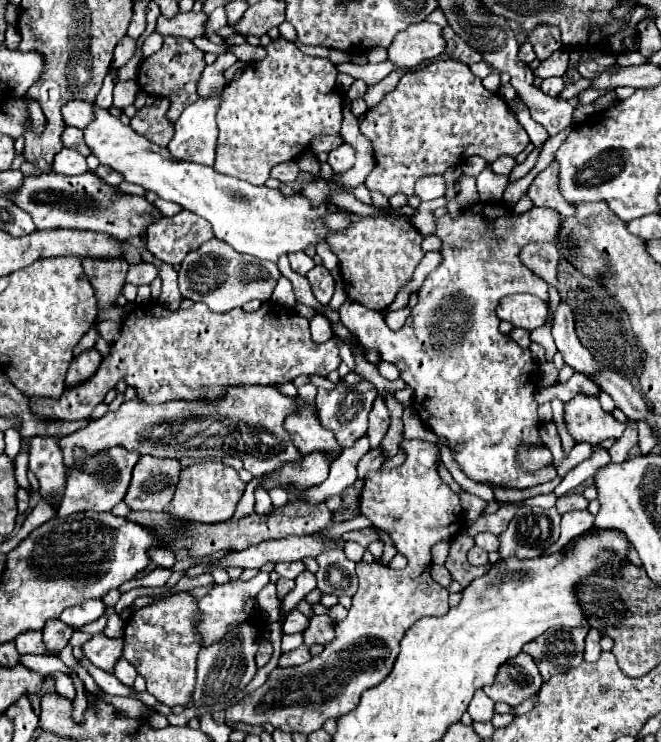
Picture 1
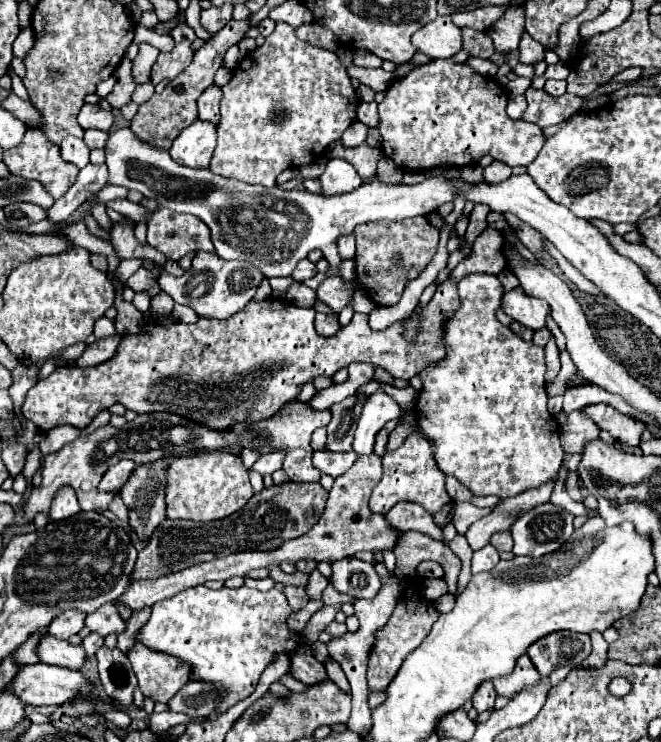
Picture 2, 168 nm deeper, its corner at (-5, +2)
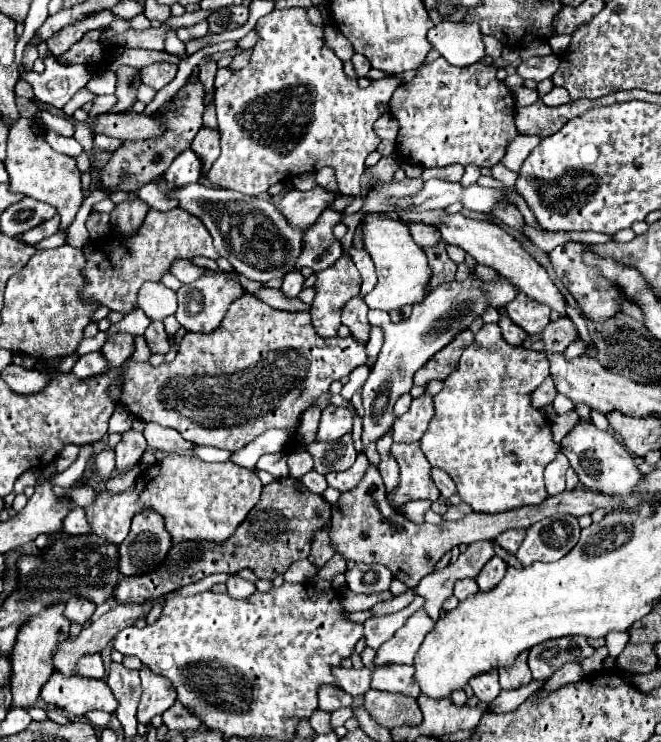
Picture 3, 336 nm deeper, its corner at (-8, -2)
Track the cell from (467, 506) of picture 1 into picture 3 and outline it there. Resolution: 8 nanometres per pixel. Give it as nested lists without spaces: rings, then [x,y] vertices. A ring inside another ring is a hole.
[[[431,468],[431,478],[433,478],[433,482],[435,482],[435,486],[439,488],[439,492],[441,492],[443,498],[451,498],[451,496],[457,492],[455,482],[453,482],[453,480],[449,478],[449,474],[445,474],[443,470]]]

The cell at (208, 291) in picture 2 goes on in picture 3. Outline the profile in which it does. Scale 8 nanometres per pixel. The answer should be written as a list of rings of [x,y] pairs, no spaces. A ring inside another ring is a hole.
[[[209,270],[199,280],[181,286],[177,296],[179,296],[179,308],[175,312],[175,318],[181,324],[181,328],[185,328],[187,332],[213,332],[219,326],[219,322],[223,320],[231,302],[243,296],[243,288],[235,280],[235,276]]]

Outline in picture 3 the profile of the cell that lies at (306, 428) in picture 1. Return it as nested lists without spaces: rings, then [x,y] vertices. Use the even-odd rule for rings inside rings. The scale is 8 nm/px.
[[[361,452],[353,464],[353,468],[345,470],[345,472],[333,472],[333,474],[327,474],[327,482],[331,488],[339,490],[339,492],[349,492],[357,486],[357,482],[361,482],[361,478],[365,476],[365,470],[369,468],[369,462],[367,462],[367,456]]]

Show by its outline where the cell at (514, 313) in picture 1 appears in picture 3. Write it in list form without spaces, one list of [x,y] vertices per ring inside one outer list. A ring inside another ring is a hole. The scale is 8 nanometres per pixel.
[[[519,292],[519,296],[507,306],[509,318],[521,326],[527,334],[539,334],[549,324],[549,306],[533,302],[527,294]]]

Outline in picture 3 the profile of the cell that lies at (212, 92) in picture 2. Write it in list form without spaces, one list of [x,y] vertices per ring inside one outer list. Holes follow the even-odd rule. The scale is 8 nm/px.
[[[203,126],[197,132],[197,136],[191,144],[191,150],[201,158],[203,174],[207,174],[209,166],[213,166],[213,162],[217,160],[217,154],[219,154],[219,132]]]

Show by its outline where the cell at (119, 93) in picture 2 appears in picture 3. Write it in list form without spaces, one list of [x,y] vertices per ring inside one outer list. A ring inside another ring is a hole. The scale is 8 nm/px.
[[[111,94],[111,96],[97,96],[97,98],[93,100],[91,110],[87,112],[89,118],[91,118],[93,114],[105,114],[105,112],[109,112],[109,110],[115,106],[115,102],[117,102],[117,98],[115,98],[113,94]]]

